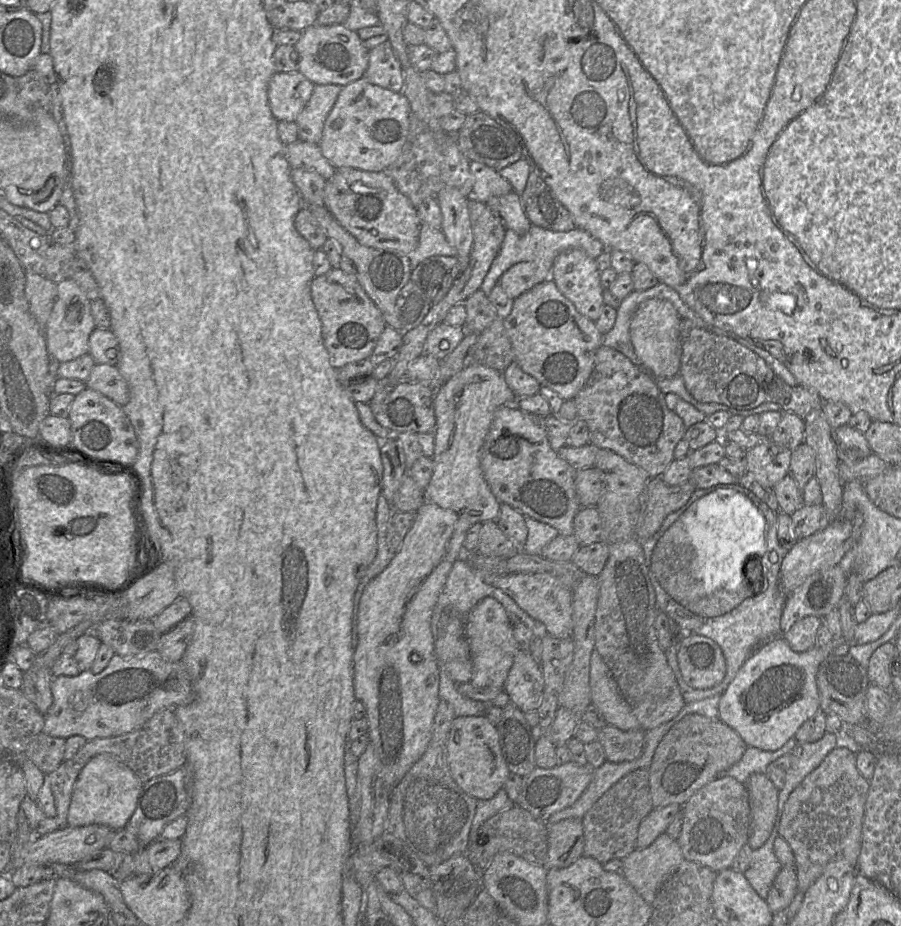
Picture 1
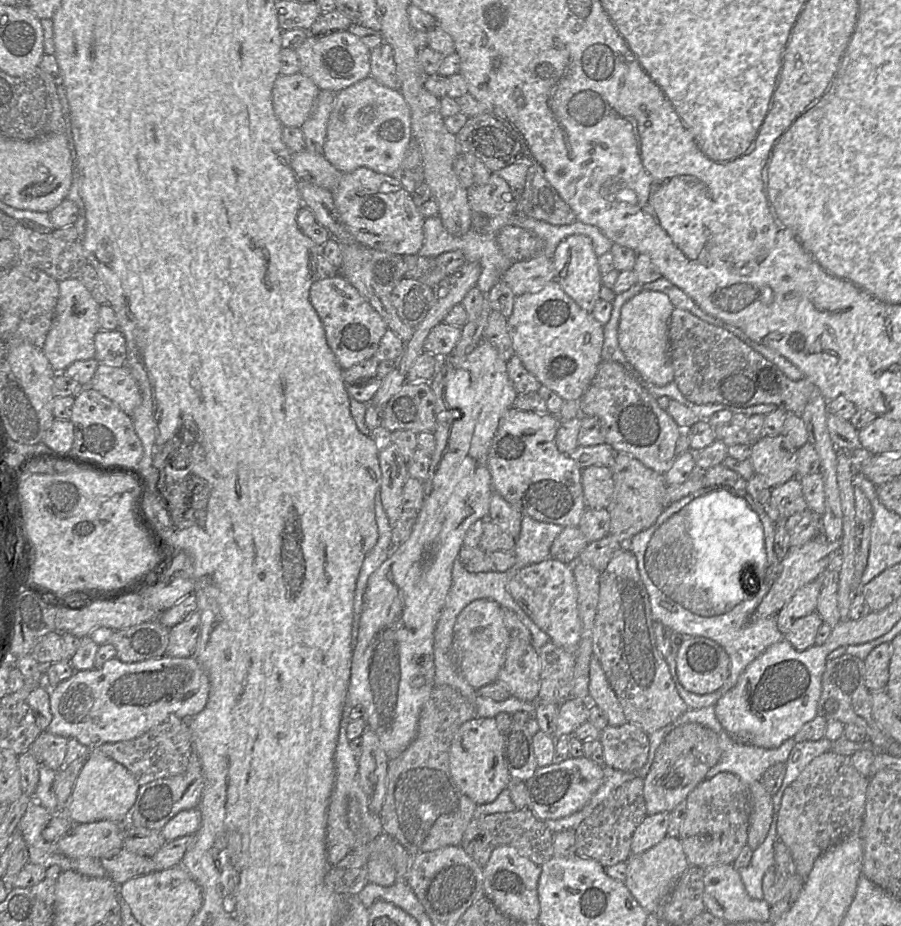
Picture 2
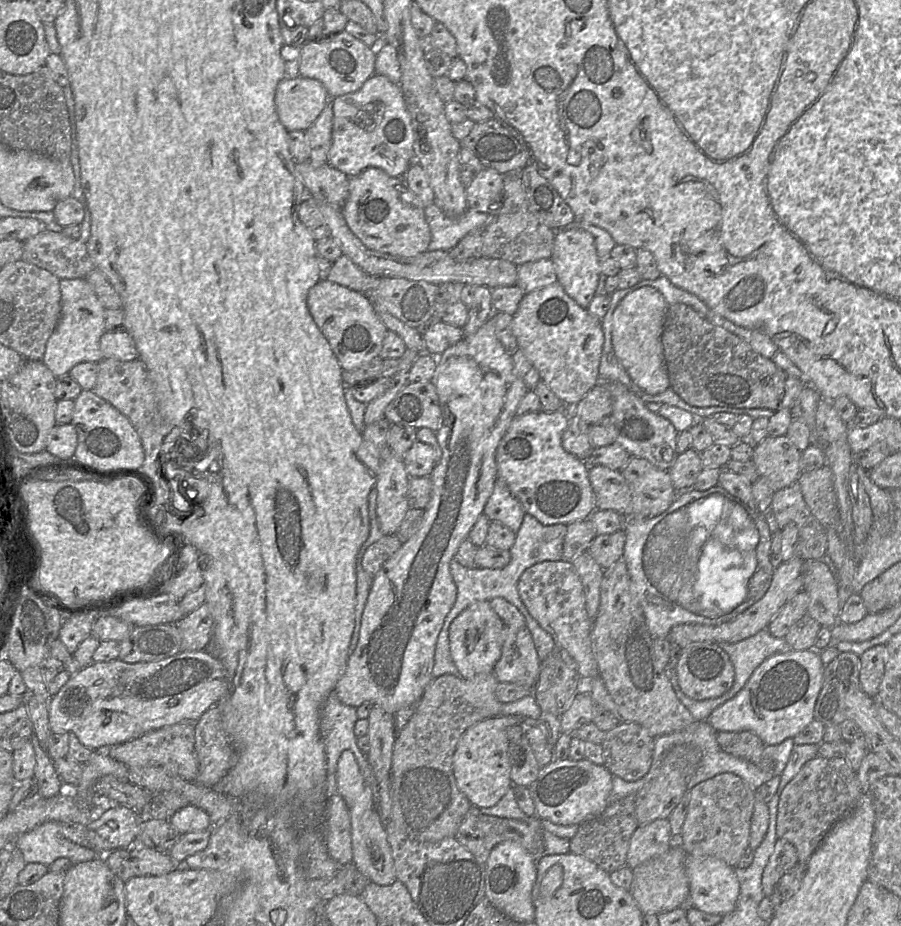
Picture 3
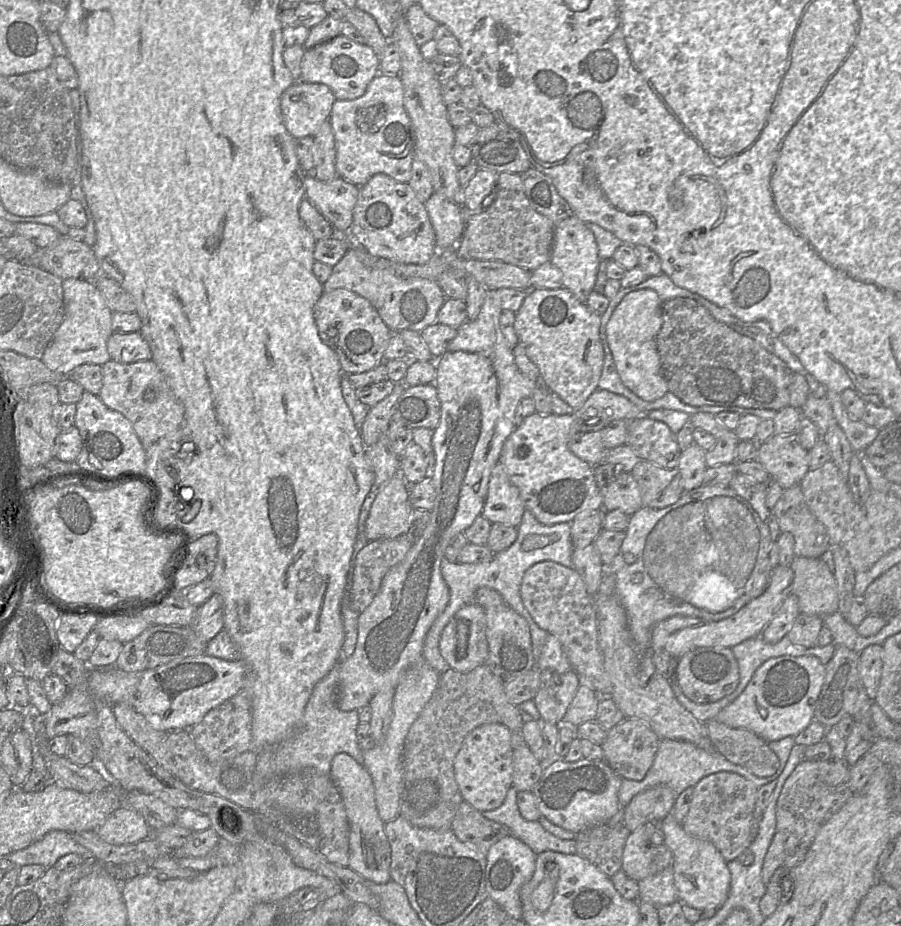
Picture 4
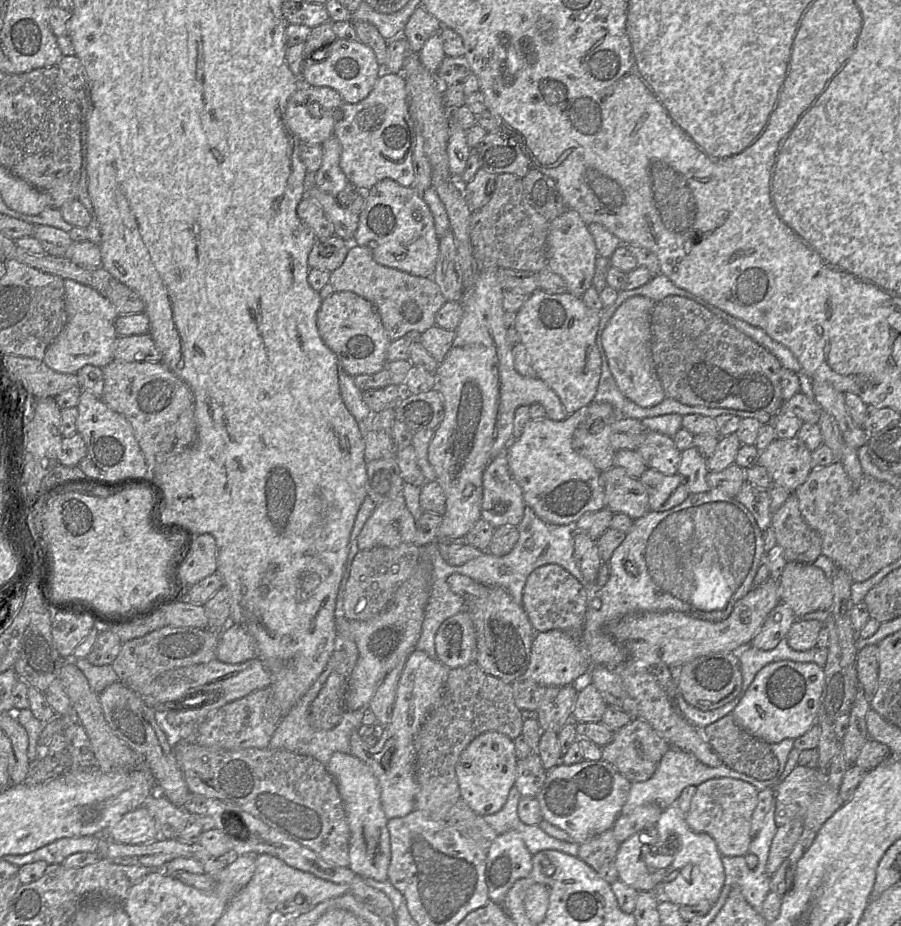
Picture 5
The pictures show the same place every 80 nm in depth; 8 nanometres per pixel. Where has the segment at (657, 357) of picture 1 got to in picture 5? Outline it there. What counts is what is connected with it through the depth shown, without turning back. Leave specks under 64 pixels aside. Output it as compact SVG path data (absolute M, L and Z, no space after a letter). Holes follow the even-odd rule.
M644 296L628 298L617 308L601 337L610 371L619 390L641 407L655 406L666 398L651 352L650 315L655 303Z

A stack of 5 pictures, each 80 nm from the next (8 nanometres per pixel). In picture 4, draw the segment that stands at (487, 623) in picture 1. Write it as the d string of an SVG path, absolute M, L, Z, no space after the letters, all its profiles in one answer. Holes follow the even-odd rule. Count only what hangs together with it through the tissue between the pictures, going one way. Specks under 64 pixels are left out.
M476 603L458 610L444 627L439 649L450 668L467 673L485 664L488 657L485 609Z

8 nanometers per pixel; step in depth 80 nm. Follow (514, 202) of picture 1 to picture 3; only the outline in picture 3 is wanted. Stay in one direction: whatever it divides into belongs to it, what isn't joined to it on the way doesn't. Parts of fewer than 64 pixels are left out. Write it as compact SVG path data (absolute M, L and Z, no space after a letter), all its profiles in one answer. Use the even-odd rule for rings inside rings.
M483 169L478 172L472 183L466 187L468 209L495 216L503 204L504 175L494 169ZM499 197L499 202L491 204L492 199Z

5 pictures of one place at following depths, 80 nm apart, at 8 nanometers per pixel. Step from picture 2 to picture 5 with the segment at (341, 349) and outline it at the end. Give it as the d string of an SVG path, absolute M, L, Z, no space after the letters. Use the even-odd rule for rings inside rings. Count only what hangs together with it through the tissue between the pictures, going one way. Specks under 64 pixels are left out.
M339 291L322 299L317 312L317 328L323 342L336 355L344 371L352 377L373 374L386 368L386 353L391 340L375 306L358 294Z

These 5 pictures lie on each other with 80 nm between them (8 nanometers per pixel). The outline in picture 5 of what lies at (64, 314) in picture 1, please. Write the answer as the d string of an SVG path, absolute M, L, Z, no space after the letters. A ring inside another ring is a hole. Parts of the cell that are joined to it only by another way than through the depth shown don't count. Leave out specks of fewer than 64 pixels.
M72 279L64 280L66 323L47 348L43 362L52 370L76 374L86 365L103 368L114 360L114 343L118 337L115 320L118 317L110 300L96 289Z

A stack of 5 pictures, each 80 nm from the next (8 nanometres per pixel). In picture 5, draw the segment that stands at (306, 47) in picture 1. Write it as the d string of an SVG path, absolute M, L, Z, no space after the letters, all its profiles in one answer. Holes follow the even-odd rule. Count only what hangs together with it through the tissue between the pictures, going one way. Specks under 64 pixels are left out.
M336 38L331 44L315 51L311 58L303 60L300 78L301 84L327 86L336 90L344 102L358 103L368 96L383 71L384 67L377 63L369 46L359 40Z

